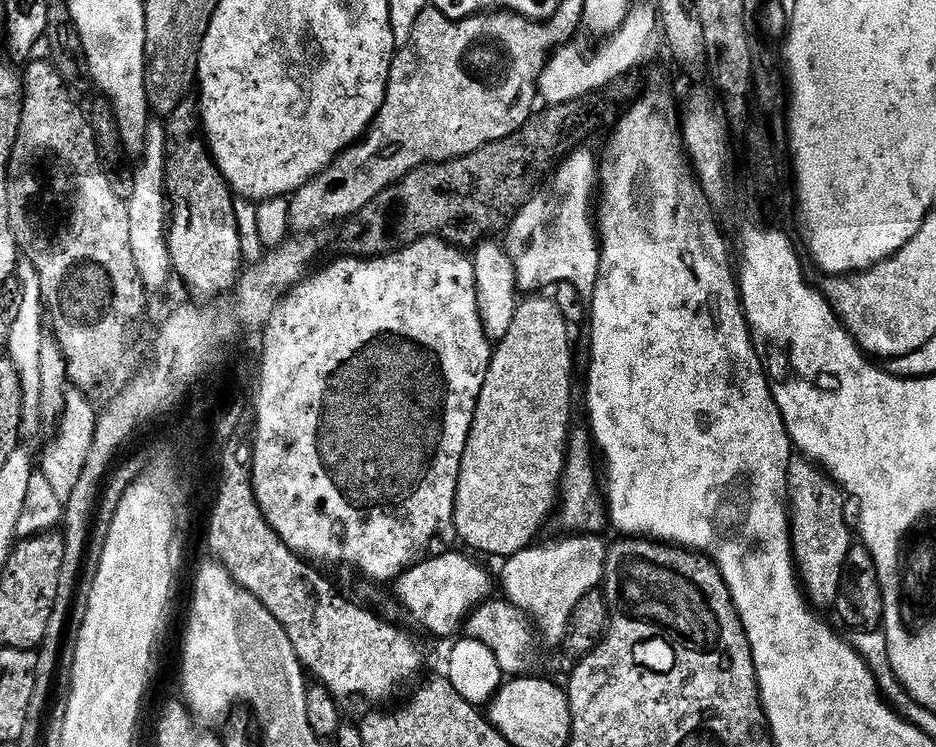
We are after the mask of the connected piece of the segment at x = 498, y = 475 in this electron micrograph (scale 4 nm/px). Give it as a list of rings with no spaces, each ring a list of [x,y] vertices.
[[[532,294],[521,299],[516,306],[514,322],[510,322],[510,330],[506,330],[506,338],[502,338],[495,345],[492,353],[492,360],[482,377],[482,383],[478,390],[494,390],[502,388],[504,394],[506,390],[514,390],[514,386],[522,388],[522,398],[512,398],[510,402],[490,402],[486,398],[477,395],[476,413],[474,414],[473,426],[468,435],[466,450],[462,454],[460,463],[460,473],[458,474],[458,486],[456,487],[456,534],[462,541],[465,540],[472,548],[477,548],[480,552],[485,552],[488,556],[500,556],[507,558],[518,554],[523,548],[533,547],[536,535],[544,528],[544,523],[548,520],[548,515],[553,515],[558,504],[558,493],[562,487],[564,479],[564,460],[568,457],[568,437],[572,424],[572,340],[568,337],[570,325],[562,318],[562,310],[558,310],[555,299],[548,300],[544,294]]]

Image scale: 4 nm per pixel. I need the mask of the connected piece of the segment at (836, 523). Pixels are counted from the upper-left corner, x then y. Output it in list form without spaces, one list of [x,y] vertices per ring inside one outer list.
[[[793,454],[787,498],[792,552],[802,587],[811,607],[816,610],[831,609],[835,605],[844,582],[844,569],[848,567],[848,551],[854,543],[854,532],[848,529],[848,520],[844,517],[844,500],[846,496],[840,485],[821,465],[803,454]]]

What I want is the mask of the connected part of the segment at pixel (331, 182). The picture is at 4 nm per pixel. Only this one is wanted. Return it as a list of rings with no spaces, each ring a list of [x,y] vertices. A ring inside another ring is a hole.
[[[426,7],[420,20],[413,26],[413,32],[392,57],[386,98],[362,139],[340,153],[326,171],[317,172],[310,183],[303,184],[298,191],[291,193],[288,200],[289,229],[296,234],[312,234],[320,230],[316,228],[332,224],[335,220],[347,221],[414,168],[433,161],[452,160],[457,154],[473,152],[498,138],[514,135],[534,115],[532,106],[537,103],[538,92],[528,92],[528,96],[514,96],[510,90],[492,92],[496,84],[504,89],[509,87],[508,60],[512,60],[512,52],[508,52],[504,36],[497,38],[493,28],[478,30],[474,26],[468,26],[468,29],[454,26],[449,16],[437,8]],[[500,56],[504,56],[504,68],[496,65]]]

